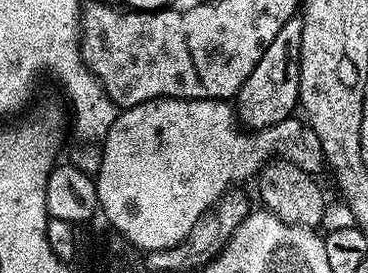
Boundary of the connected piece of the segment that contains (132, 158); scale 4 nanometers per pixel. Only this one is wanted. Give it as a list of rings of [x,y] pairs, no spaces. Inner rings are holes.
[[[161,97],[122,109],[106,132],[102,145],[102,166],[96,172],[98,208],[110,220],[113,232],[129,241],[135,249],[155,253],[171,249],[186,240],[188,231],[213,205],[241,181],[257,178],[275,155],[296,163],[315,175],[324,169],[320,139],[305,120],[292,115],[270,129],[247,132],[238,120],[233,104],[226,101],[189,101],[183,97]]]

